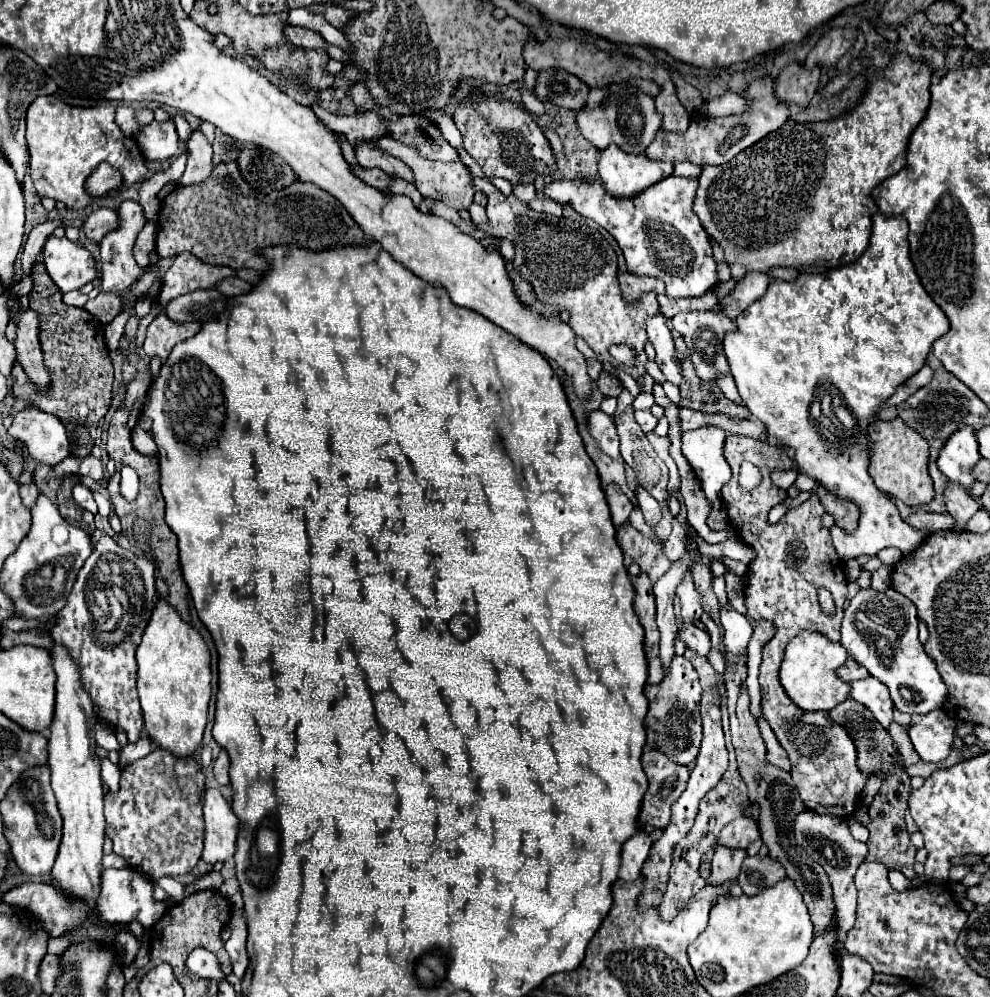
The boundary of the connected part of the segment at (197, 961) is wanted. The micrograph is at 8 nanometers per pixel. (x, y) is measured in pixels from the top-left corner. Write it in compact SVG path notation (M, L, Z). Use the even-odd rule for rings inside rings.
M194 949L192 955L186 959L186 967L202 979L228 981L228 977L220 971L220 963L218 963L216 955L208 949Z

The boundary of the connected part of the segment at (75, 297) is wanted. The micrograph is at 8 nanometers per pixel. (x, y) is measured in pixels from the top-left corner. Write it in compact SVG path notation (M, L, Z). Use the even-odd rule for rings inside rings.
M68 291L68 293L64 293L64 301L66 301L66 305L72 305L72 307L84 307L88 297L80 291Z

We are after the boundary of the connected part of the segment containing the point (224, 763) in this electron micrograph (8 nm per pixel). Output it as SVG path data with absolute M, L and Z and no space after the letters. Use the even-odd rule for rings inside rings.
M222 749L220 755L214 759L214 775L220 785L230 785L228 769L230 769L230 759L228 759L228 753Z

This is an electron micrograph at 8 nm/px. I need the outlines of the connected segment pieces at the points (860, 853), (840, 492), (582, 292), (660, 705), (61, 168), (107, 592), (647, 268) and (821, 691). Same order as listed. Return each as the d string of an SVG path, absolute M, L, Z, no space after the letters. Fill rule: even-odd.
M802 811L794 819L794 837L796 843L816 861L824 867L824 871L830 877L832 889L834 889L834 903L836 903L836 921L838 921L838 933L836 933L836 955L844 955L844 941L848 929L854 925L856 917L856 887L854 887L854 873L858 865L866 859L866 843L860 843L852 837L848 829L848 821L842 817L830 817L830 815L816 815L810 811Z
M880 211L874 213L872 215L870 243L868 243L866 251L862 253L862 257L858 257L854 263L848 263L844 267L830 269L828 275L820 275L820 279L818 279L818 273L810 273L810 275L808 273L800 273L792 281L772 279L768 289L766 289L766 293L764 293L764 297L754 301L748 309L744 309L736 317L738 329L732 331L732 333L726 333L724 339L722 339L724 355L726 355L726 361L730 365L730 373L734 377L734 383L738 387L738 395L744 401L744 405L750 409L750 413L756 419L760 419L770 429L770 437L774 437L776 441L780 441L780 443L784 443L784 445L788 445L788 447L792 447L796 451L794 459L796 459L796 463L800 465L800 469L806 475L810 475L816 481L820 481L822 485L826 485L838 497L850 499L850 501L854 501L860 507L860 521L858 521L858 531L856 533L847 535L837 526L833 526L830 529L834 548L838 551L838 555L843 561L860 557L860 555L874 557L884 547L898 547L902 553L910 553L910 549L916 549L924 541L924 537L926 537L926 531L914 529L914 527L910 527L908 523L904 523L900 519L898 509L890 501L890 497L886 497L880 489L874 489L872 477L868 475L868 453L866 453L866 429L868 429L868 423L874 419L874 413L878 411L882 401L886 401L886 397L890 397L890 393L894 393L894 389L898 385L902 385L902 381L910 379L914 373L918 373L918 369L924 367L926 355L930 353L932 343L950 329L950 323L946 321L946 315L942 313L942 309L938 309L938 305L934 305L934 301L930 301L930 295L926 293L926 289L922 289L922 283L918 281L916 269L914 269L914 265L910 261L910 253L908 253L910 249L908 249L906 235L908 235L908 225L906 225L904 217L900 217L900 215L888 217L888 215L880 213Z
M474 179L474 189L482 191L488 195L488 221L478 225L486 235L500 235L504 239L510 239L516 247L516 259L514 259L514 267L532 283L536 297L554 305L554 309L568 309L570 311L570 327L576 333L576 337L582 337L588 347L596 353L598 361L610 361L616 367L620 367L622 371L630 373L634 379L644 375L644 363L646 363L646 355L644 355L644 343L646 343L646 327L642 325L642 321L646 321L646 313L658 313L658 301L654 293L642 293L642 297L638 297L638 301L630 303L624 301L622 291L620 291L620 283L616 277L616 253L610 247L610 243L604 239L602 233L598 233L596 229L576 223L572 219L566 217L554 217L548 213L536 213L532 211L524 201L516 199L514 195L506 197L502 195L492 183L488 183L486 179ZM610 345L626 345L630 349L636 351L636 359L634 365L622 365L616 363L610 353L608 347Z
M674 657L666 677L658 685L646 685L644 695L648 699L648 715L644 719L646 743L652 749L662 751L670 761L678 765L692 763L702 741L702 723L698 713L702 687L692 663L684 657Z
M38 97L28 107L26 141L30 149L30 177L40 197L62 201L68 209L80 211L94 199L86 195L84 183L88 175L102 163L110 163L124 175L124 185L146 179L146 165L138 145L124 137L114 123L112 105L70 107L56 97Z
M104 535L96 541L92 555L78 571L68 601L58 613L58 623L50 631L50 637L68 647L80 665L82 685L92 697L96 715L112 727L124 729L130 743L140 739L144 727L136 693L134 651L152 615L154 597L154 563L136 557Z
M670 175L670 177L658 181L656 185L650 185L648 189L644 189L642 193L638 193L634 197L612 197L604 189L602 179L576 177L574 181L566 181L566 179L552 181L552 183L544 185L542 193L562 205L572 207L582 217L588 217L588 219L596 221L600 227L604 227L618 241L630 273L646 273L650 277L662 277L662 281L666 283L668 297L700 297L716 285L718 277L716 277L716 263L712 259L712 247L708 243L708 235L692 211L696 185L698 185L698 181L692 177Z
M802 631L798 633L784 651L784 659L780 663L780 685L784 687L786 695L792 699L794 705L798 705L802 711L830 711L838 703L848 699L850 685L844 681L838 681L836 669L842 665L842 661L848 659L846 649L838 643L830 643L820 633Z

